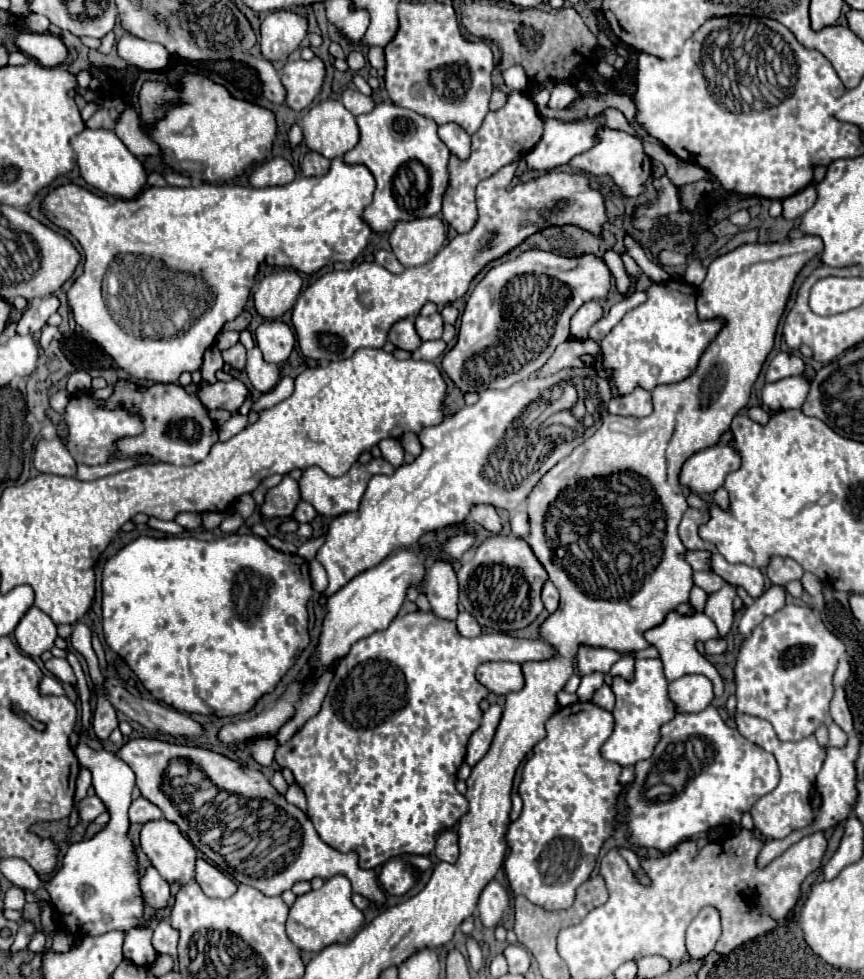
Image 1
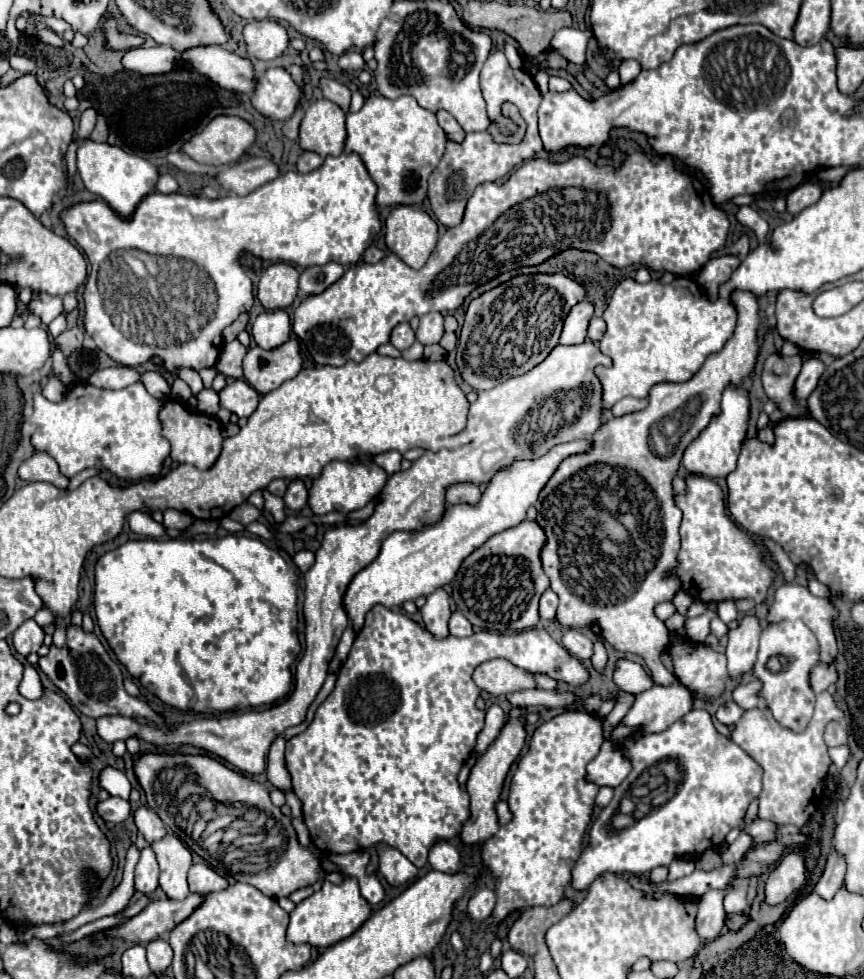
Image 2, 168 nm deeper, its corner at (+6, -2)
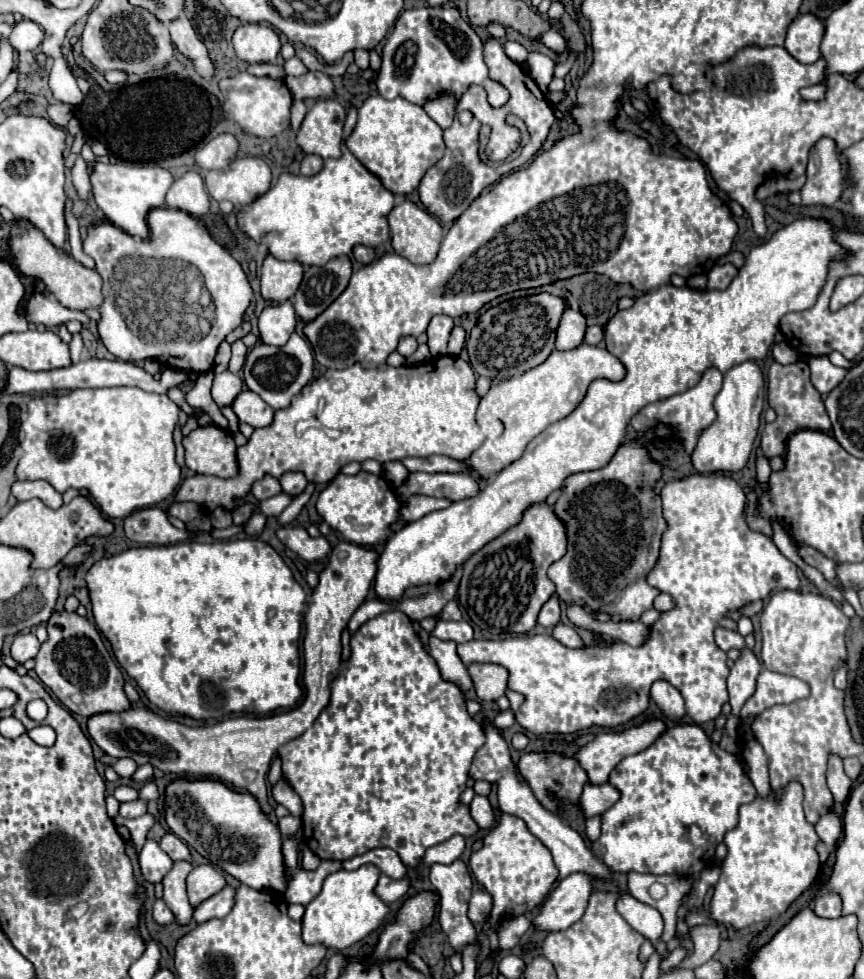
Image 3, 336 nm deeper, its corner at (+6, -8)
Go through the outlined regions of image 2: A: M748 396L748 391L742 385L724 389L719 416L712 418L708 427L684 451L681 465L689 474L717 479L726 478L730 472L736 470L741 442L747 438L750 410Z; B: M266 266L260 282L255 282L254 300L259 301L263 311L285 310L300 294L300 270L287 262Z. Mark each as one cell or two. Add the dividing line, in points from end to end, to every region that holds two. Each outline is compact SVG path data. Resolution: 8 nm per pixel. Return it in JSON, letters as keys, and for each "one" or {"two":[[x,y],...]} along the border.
{"A":"one","B":"one"}

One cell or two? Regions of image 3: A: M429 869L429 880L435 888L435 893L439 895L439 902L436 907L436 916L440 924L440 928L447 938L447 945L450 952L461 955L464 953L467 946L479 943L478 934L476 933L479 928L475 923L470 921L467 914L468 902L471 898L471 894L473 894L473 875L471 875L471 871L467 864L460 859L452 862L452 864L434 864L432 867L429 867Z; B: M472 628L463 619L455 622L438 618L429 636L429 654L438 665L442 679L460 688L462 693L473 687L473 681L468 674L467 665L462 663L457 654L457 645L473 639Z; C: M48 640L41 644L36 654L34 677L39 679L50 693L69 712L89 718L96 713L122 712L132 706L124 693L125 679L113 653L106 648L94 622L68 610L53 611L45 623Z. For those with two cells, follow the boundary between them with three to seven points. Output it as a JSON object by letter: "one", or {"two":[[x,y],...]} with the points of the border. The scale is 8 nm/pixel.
{"A":"one","B":{"two":[[430,635],[440,639],[451,640],[456,645]]},"C":"one"}

